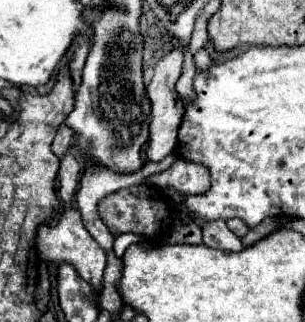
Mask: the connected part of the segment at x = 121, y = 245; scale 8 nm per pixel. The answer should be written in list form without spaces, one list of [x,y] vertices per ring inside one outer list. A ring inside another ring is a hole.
[[[124,233],[115,238],[114,241],[114,252],[117,257],[122,257],[126,249],[134,243],[139,243],[144,241],[144,237],[141,235],[136,235],[133,233]]]

